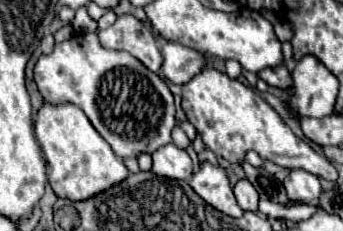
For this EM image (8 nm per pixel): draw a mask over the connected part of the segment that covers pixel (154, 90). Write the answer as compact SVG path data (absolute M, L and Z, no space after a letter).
M74 33L72 39L56 43L50 55L40 55L34 67L34 81L46 103L78 105L96 131L108 141L112 151L124 157L138 157L140 153L154 153L158 147L170 143L170 131L176 125L174 97L158 73L148 71L138 59L126 51L108 51L100 45L96 33Z

